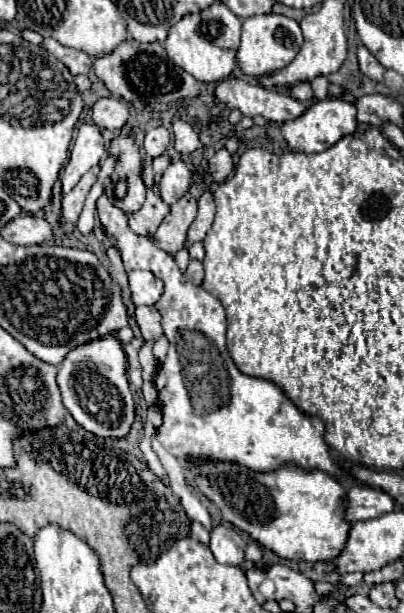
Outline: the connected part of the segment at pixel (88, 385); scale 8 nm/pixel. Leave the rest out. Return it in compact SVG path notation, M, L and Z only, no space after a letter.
M114 335L74 347L62 361L56 383L62 393L64 407L78 425L90 429L98 437L124 437L134 421L134 399L126 379L126 355Z

